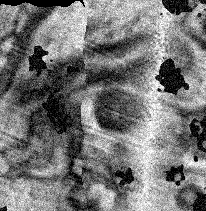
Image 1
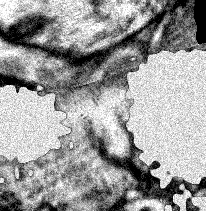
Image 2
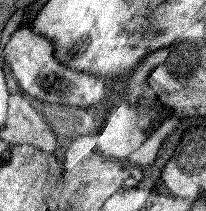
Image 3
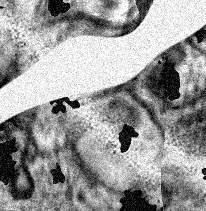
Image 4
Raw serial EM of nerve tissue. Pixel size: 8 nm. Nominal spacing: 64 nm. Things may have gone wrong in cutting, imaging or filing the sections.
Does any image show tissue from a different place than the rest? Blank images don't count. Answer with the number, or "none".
none

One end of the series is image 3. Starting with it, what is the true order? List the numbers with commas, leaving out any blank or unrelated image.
3, 2, 4, 1

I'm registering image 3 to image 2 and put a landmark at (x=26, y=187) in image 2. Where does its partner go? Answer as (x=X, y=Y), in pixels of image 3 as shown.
(x=2, y=206)

